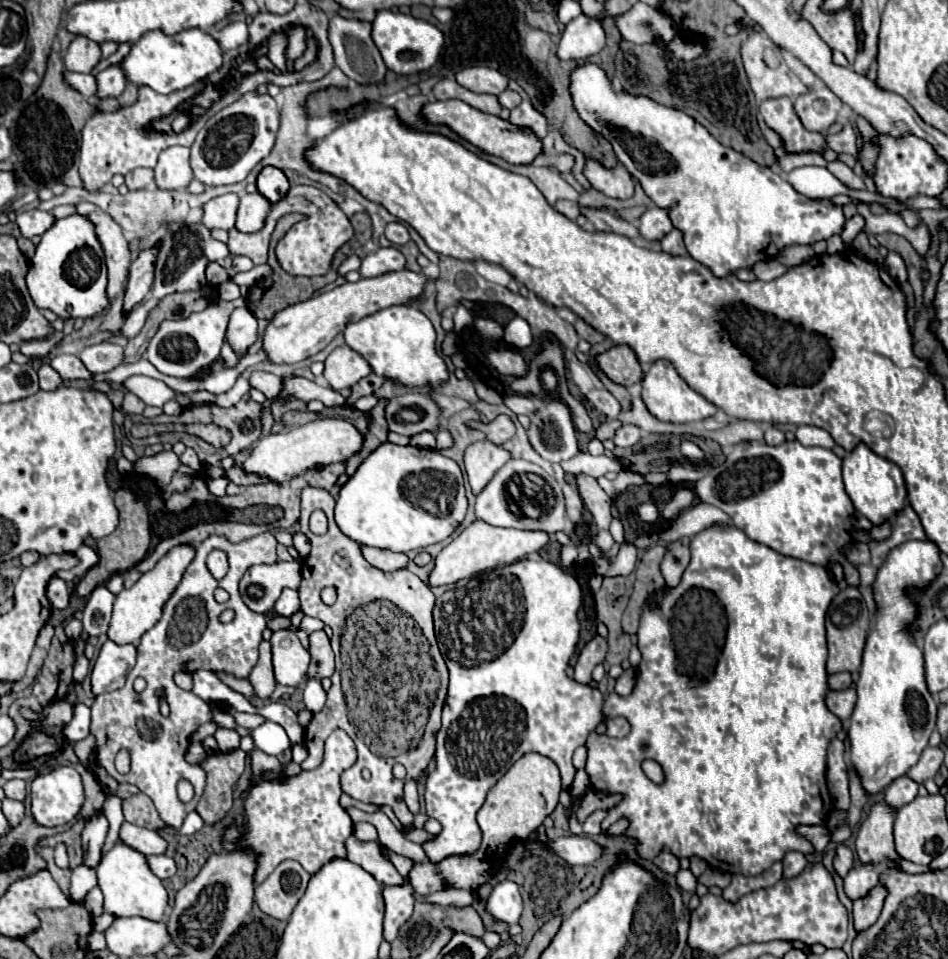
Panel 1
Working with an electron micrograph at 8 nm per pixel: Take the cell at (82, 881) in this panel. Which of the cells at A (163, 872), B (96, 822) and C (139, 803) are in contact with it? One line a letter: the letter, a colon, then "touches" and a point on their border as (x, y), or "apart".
A: apart
B: touches (88, 866)
C: apart

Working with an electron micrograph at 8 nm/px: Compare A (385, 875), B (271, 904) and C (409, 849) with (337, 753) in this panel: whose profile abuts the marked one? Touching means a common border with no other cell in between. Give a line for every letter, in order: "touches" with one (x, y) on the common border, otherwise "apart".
A: touches (344, 845)
B: touches (285, 860)
C: touches (349, 817)

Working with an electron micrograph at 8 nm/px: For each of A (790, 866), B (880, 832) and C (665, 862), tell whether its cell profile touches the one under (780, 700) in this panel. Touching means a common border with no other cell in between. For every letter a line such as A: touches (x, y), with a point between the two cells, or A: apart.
A: touches (792, 850)
B: apart
C: touches (669, 851)

